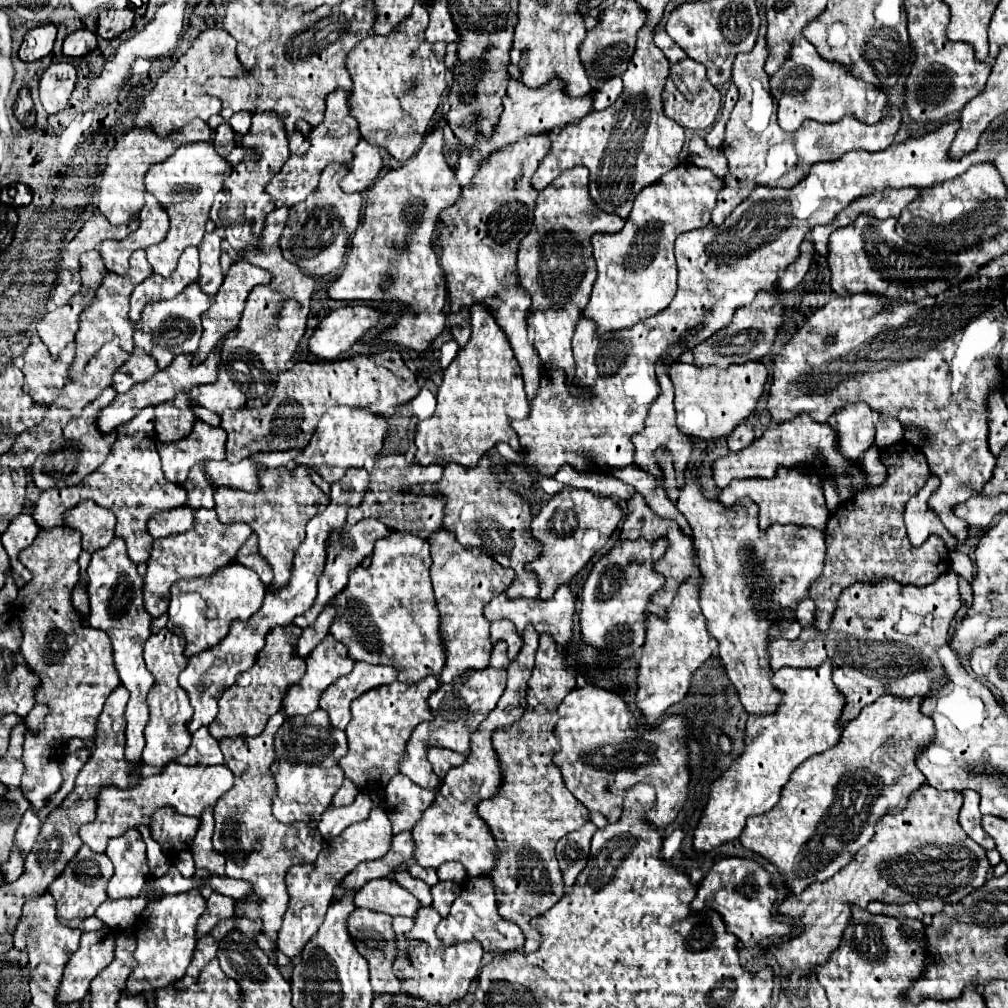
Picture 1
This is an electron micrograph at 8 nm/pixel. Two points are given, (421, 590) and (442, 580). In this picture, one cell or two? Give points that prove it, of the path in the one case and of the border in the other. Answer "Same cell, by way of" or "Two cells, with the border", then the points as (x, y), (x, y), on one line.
Two cells, with the border (428, 539), (432, 558), (430, 579), (441, 617), (441, 636), (443, 636), (443, 641), (447, 647), (445, 666)

